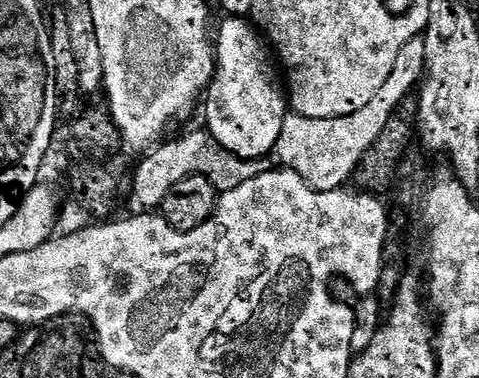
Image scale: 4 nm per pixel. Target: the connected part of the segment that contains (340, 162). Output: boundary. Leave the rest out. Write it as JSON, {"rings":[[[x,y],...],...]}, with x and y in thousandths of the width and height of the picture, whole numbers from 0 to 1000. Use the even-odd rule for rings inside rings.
{"rings":[[[887,101],[858,103],[841,135],[833,135],[833,156],[825,156],[825,188],[791,230],[791,251],[758,283],[758,294],[741,294],[741,304],[716,304],[699,315],[641,315],[633,304],[605,296],[591,325],[591,347],[574,378],[566,407],[572,439],[605,447],[622,458],[649,497],[666,505],[710,500],[720,479],[745,455],[745,434],[766,410],[766,399],[800,357],[808,325],[831,296],[837,265],[854,243],[877,228],[887,201]]]}

